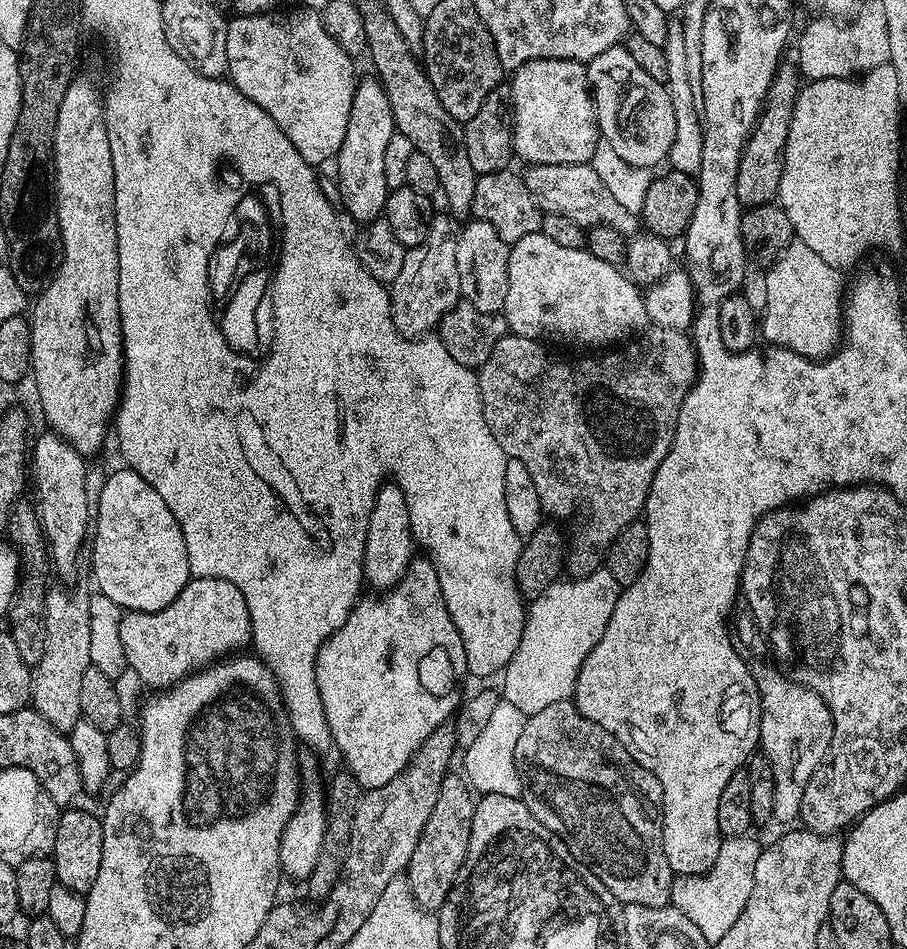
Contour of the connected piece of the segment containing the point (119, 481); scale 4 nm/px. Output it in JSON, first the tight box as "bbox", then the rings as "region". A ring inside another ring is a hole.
{"bbox":[90,466,193,612],"region":[[[120,466],[117,472],[108,472],[97,500],[100,501],[94,504],[94,535],[90,540],[95,591],[118,602],[120,609],[129,612],[157,612],[170,606],[170,602],[174,602],[174,598],[178,598],[189,580],[193,579],[193,574],[190,558],[186,554],[186,538],[182,538],[178,518],[174,518],[174,514],[170,514],[170,506],[162,502],[162,494],[158,494],[158,490],[154,490],[142,474],[130,467]]]}

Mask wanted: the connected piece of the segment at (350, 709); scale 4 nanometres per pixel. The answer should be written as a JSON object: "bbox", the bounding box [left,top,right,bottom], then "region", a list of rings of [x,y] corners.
{"bbox":[316,558,469,789],"region":[[[427,558],[413,559],[408,572],[393,588],[383,594],[368,594],[357,599],[352,612],[341,623],[339,630],[320,647],[316,655],[316,677],[318,678],[318,694],[322,698],[322,708],[326,710],[326,722],[330,726],[330,734],[335,751],[340,751],[343,767],[349,768],[354,778],[359,782],[361,789],[386,786],[390,778],[394,778],[410,762],[412,755],[434,734],[439,728],[445,727],[453,719],[454,713],[462,703],[460,691],[464,688],[464,679],[469,679],[468,659],[466,650],[462,646],[462,638],[450,618],[450,610],[446,610],[446,602],[442,598],[442,586],[438,582],[438,574],[432,561]]]}

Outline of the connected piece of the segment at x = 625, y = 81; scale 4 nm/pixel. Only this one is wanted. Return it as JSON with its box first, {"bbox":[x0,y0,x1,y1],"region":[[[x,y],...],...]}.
{"bbox":[587,45,674,169],"region":[[[616,45],[603,51],[596,58],[587,61],[588,82],[594,93],[596,105],[596,125],[600,127],[603,139],[614,146],[614,150],[622,157],[622,162],[630,162],[630,166],[655,169],[656,164],[664,164],[668,159],[668,151],[674,142],[674,106],[672,97],[668,95],[667,87],[642,70],[627,47]]]}

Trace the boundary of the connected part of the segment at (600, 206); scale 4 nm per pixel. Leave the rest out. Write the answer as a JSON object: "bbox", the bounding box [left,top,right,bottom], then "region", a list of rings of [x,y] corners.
{"bbox":[522,163,637,238],"region":[[[591,163],[534,164],[523,170],[525,172],[522,172],[522,179],[526,190],[530,190],[541,213],[553,212],[562,218],[570,218],[570,222],[578,222],[578,226],[582,226],[586,230],[601,224],[618,230],[625,238],[637,235],[637,213],[626,210],[626,206],[618,206],[614,194],[610,194],[610,190],[606,190],[606,182],[602,182],[602,178],[598,178]]]}

